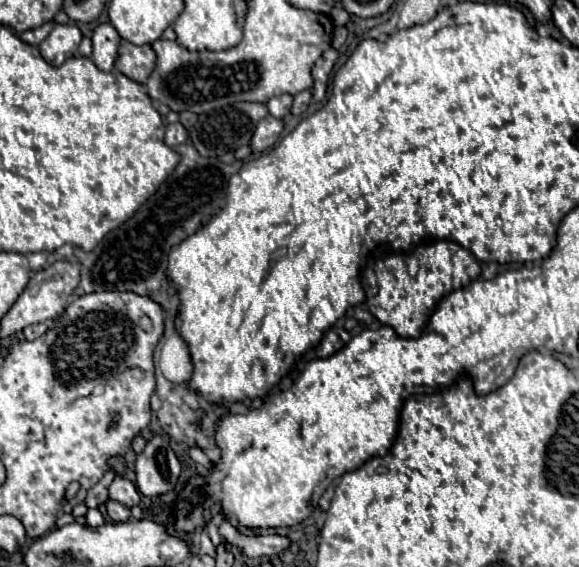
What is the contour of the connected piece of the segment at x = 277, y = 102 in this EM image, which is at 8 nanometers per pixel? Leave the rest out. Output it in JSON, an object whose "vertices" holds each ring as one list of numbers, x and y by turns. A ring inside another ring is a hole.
{"vertices":[[280,95,280,97,272,97,268,103,268,111,272,117,282,119,286,113,290,113,292,107,292,97,290,95]]}

